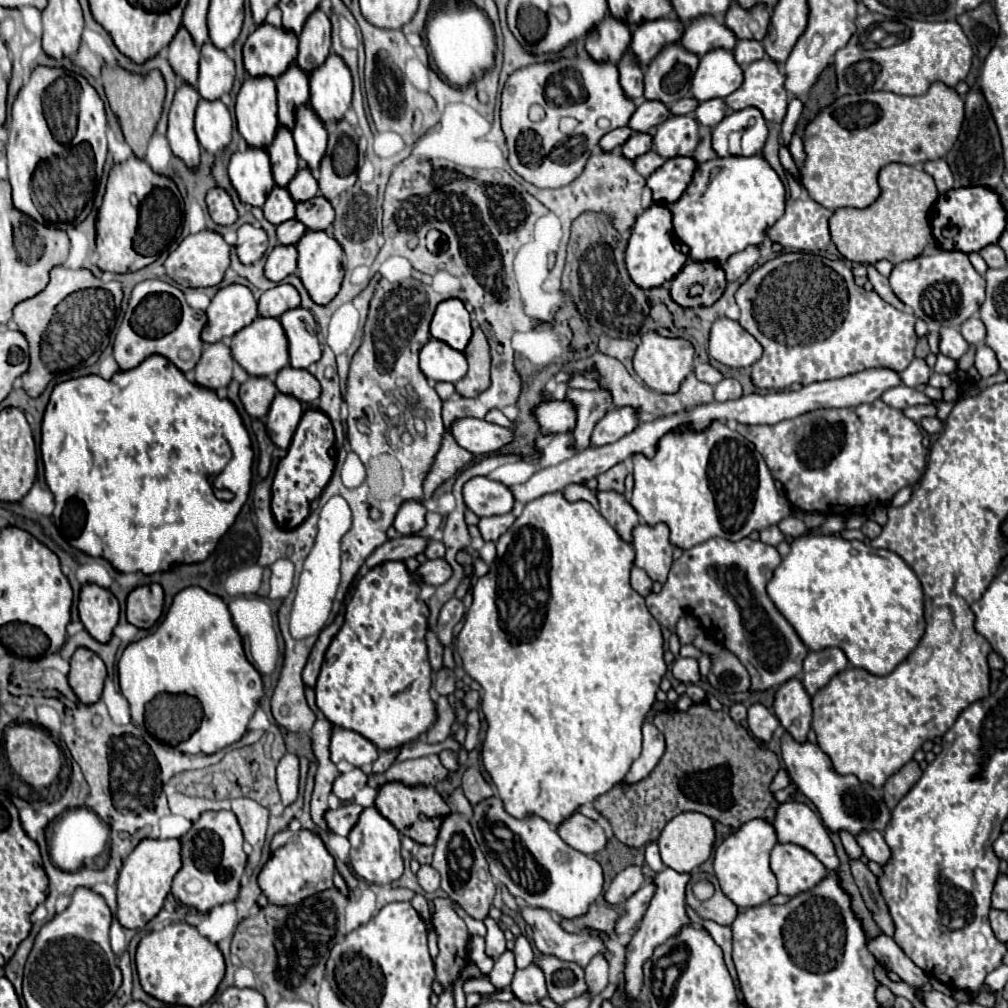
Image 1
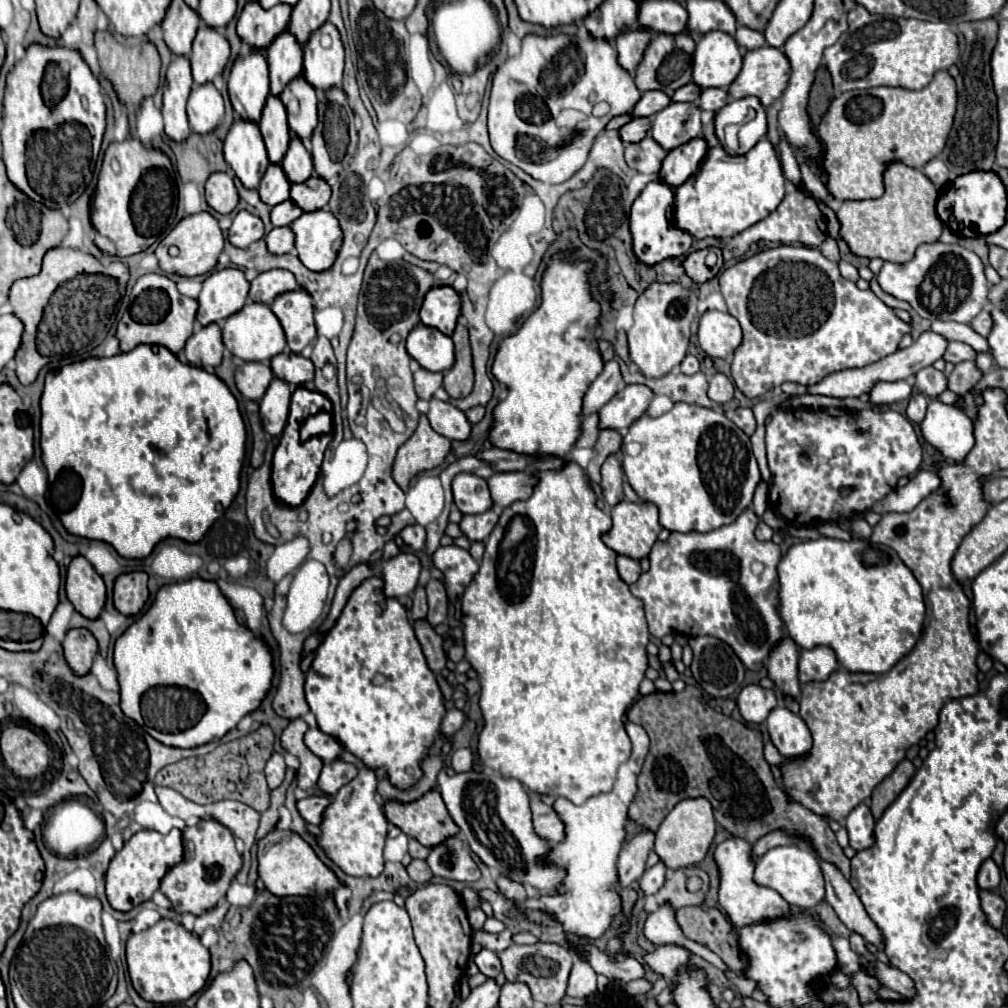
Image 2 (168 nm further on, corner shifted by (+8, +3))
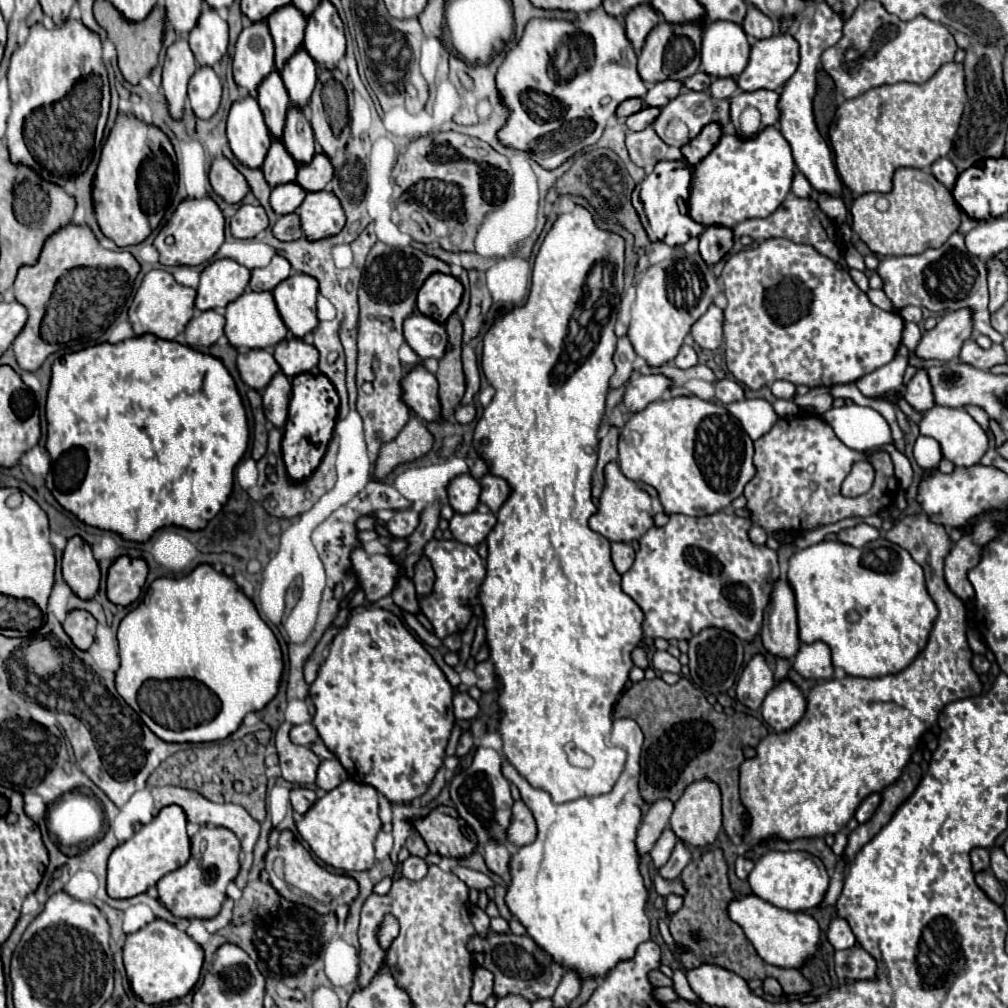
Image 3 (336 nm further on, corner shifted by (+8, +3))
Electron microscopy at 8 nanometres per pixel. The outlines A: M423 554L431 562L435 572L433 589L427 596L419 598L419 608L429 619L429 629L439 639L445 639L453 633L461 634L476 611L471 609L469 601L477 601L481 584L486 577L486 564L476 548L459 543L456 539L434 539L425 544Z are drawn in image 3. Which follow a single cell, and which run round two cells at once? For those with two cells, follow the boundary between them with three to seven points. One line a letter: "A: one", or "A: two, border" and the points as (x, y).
A: one

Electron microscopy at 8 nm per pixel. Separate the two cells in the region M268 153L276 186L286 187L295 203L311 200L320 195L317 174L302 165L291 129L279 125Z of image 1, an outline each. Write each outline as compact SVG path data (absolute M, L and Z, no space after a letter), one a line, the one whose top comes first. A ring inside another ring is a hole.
M279 125L278 133L275 133L274 142L271 143L268 153L276 186L287 187L302 166L291 129Z
M304 165L300 167L286 187L295 203L311 200L311 198L320 195L316 177L317 174L311 169L307 169Z

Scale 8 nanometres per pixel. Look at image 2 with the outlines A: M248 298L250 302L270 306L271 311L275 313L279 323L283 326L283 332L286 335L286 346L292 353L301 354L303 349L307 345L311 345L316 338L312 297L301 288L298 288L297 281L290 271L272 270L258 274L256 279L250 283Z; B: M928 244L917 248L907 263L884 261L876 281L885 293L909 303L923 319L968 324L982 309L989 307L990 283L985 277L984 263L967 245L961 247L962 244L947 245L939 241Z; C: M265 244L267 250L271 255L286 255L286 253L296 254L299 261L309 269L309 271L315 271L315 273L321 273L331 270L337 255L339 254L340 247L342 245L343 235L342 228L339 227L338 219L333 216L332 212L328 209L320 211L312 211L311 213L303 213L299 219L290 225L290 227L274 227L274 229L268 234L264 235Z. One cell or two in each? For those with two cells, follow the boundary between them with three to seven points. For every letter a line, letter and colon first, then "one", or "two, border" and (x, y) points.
A: two, border (298, 289), (282, 292), (271, 305)
B: one
C: two, border (290, 227), (294, 235), (293, 244), (295, 252)

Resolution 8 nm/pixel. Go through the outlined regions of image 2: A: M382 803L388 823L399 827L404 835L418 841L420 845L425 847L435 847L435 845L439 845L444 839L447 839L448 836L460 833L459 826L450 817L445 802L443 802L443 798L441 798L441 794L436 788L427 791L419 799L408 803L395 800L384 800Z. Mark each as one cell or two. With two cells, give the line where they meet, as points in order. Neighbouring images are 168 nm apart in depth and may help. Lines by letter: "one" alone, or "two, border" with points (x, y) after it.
A: one

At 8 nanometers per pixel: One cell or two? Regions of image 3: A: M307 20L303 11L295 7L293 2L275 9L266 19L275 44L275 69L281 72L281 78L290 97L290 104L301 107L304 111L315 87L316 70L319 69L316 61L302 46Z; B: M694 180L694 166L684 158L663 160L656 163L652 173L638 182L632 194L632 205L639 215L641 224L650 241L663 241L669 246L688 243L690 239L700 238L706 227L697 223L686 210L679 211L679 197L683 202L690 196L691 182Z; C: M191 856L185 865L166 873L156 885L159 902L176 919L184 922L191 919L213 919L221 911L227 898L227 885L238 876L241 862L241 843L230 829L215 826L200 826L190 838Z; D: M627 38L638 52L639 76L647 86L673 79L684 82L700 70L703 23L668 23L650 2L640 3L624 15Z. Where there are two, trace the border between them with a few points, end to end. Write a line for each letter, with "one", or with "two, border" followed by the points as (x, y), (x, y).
A: two, border (302, 46), (284, 63), (280, 69), (281, 71)
B: one
C: one
D: two, border (663, 19), (646, 35), (640, 52)

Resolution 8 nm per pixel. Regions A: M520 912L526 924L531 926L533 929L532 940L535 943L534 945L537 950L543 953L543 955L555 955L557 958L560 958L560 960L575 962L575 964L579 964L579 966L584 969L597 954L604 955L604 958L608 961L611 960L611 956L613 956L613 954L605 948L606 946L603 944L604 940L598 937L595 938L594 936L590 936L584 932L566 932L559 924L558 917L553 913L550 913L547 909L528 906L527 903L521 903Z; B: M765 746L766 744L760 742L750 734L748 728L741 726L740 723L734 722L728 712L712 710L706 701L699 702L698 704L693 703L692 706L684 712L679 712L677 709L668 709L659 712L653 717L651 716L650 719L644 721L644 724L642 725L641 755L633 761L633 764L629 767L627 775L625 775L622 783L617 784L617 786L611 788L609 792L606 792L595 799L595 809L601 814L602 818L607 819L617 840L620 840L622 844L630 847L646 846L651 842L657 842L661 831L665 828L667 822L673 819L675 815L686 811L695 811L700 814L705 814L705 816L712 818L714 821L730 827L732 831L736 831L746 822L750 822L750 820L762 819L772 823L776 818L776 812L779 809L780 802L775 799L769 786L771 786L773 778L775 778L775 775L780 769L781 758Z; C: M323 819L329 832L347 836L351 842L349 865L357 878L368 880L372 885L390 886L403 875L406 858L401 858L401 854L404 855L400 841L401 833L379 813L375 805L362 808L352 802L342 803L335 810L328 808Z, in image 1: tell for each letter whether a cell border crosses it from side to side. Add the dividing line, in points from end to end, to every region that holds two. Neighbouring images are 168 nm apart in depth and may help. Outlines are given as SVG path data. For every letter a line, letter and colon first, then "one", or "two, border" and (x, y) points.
A: one
B: two, border (650, 718), (664, 738), (665, 749), (645, 777), (632, 784), (622, 783)
C: two, border (363, 808), (358, 813), (358, 818), (348, 831), (347, 836)

